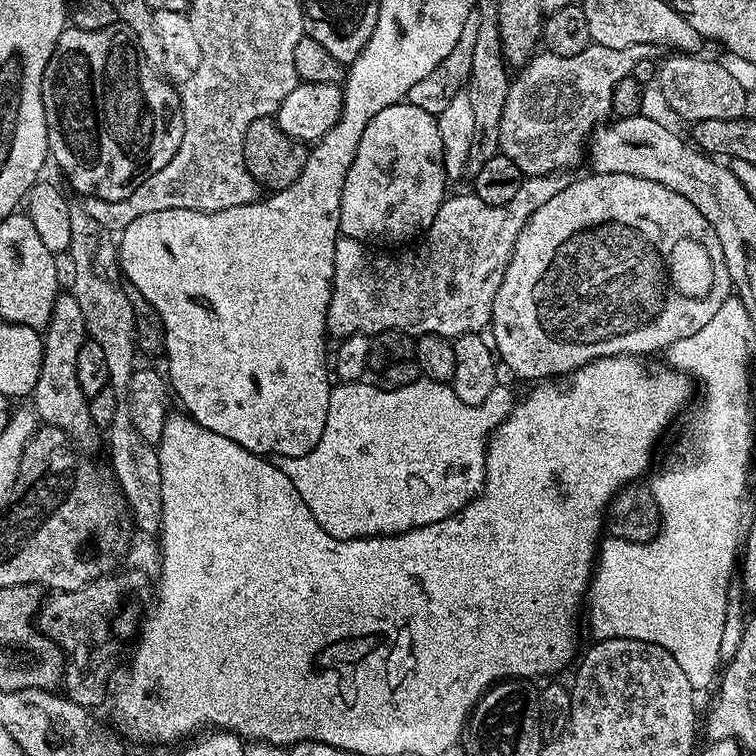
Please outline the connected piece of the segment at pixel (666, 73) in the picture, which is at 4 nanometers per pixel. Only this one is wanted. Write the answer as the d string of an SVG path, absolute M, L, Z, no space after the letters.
M672 54L658 68L658 85L664 100L687 122L706 118L741 118L750 94L720 64L719 59L703 60L700 54Z

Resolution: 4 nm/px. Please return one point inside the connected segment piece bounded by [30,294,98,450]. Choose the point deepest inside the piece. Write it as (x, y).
(59, 401)

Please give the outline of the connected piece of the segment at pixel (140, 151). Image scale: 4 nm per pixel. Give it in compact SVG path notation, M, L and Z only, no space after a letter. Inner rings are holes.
M71 26L65 27L64 33L58 38L58 46L54 50L42 78L42 106L46 114L48 151L51 159L54 164L56 160L57 166L64 171L69 186L77 188L82 194L81 197L95 197L97 200L121 200L134 194L134 190L138 190L138 186L142 186L142 182L146 182L146 178L158 174L158 170L162 170L162 166L166 166L166 162L170 162L170 158L174 158L174 154L182 142L182 130L184 129L184 115L180 109L179 91L153 65L148 63L147 58L140 53L140 47L137 46L136 38L131 32L116 31L115 27L102 30L78 30Z

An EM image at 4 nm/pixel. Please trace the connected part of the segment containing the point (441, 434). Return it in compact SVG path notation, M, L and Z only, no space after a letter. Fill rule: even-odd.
M423 378L413 379L411 382L403 384L401 388L382 388L375 383L364 384L365 382L340 382L333 387L330 394L330 406L326 414L326 430L314 446L305 456L278 456L274 462L279 466L286 478L294 482L294 490L302 494L302 502L310 510L310 514L330 534L339 540L357 540L363 536L391 536L398 532L408 532L411 528L421 528L430 526L434 522L442 522L454 514L458 514L474 497L484 488L484 475L486 474L486 450L488 449L488 438L496 431L496 428L510 415L512 409L516 407L517 397L512 397L510 389L504 382L497 382L494 390L490 390L490 398L478 406L466 406L454 394L454 390L448 384L439 384L436 380L426 380Z

